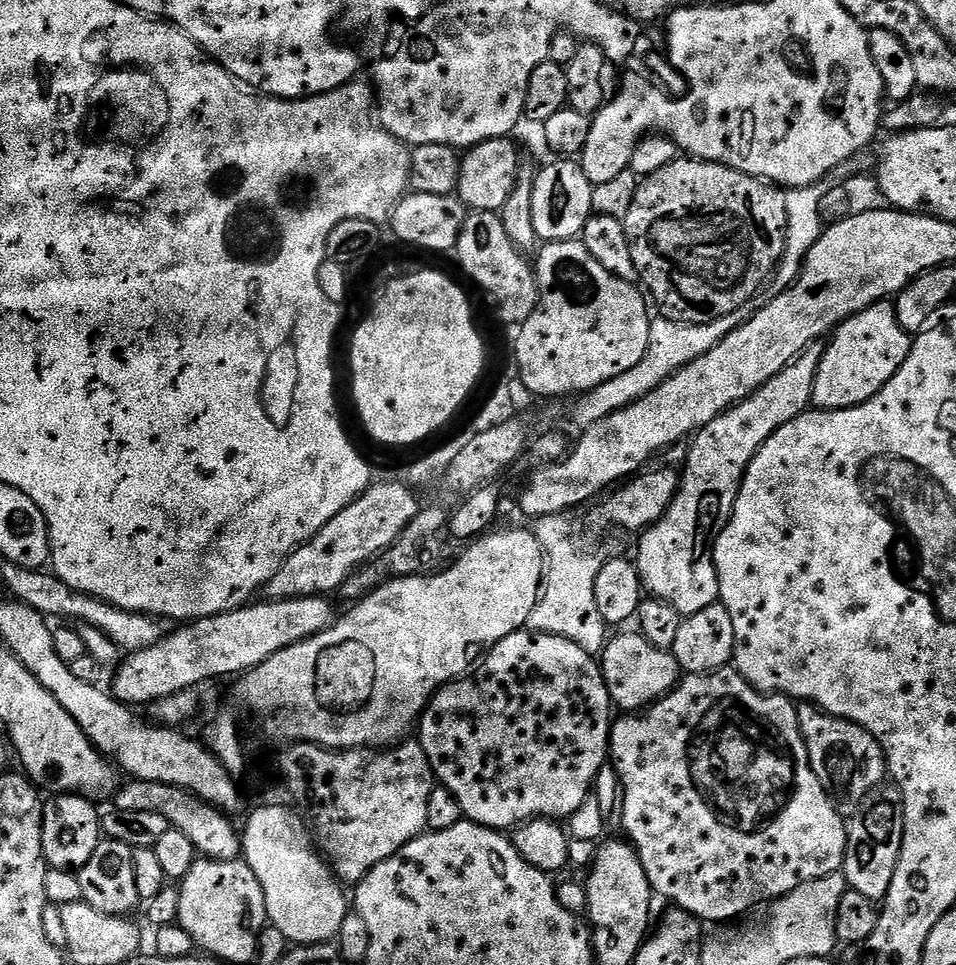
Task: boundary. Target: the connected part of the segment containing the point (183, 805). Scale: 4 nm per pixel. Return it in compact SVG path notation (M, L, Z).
M132 780L128 785L121 787L114 797L115 810L142 810L146 814L162 814L169 826L182 830L190 842L194 842L197 853L210 860L235 860L242 852L242 836L231 824L229 817L208 804L199 800L184 788L175 788L173 784L162 782L146 782Z

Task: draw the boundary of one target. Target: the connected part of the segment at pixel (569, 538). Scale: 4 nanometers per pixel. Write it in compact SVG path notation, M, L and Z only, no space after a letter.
M567 513L544 515L535 519L532 531L542 546L545 558L541 594L536 600L527 627L533 632L550 633L574 642L587 653L598 656L603 653L608 641L608 625L598 611L595 601L594 582L598 571L606 561L617 557L621 552L616 544L608 542L592 548L588 544L575 542L574 528Z

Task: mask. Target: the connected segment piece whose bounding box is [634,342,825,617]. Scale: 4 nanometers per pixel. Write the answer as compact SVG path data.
M817 342L811 344L798 359L787 364L770 382L766 382L760 389L752 393L747 400L740 401L727 408L718 418L714 418L705 428L699 429L691 437L688 457L682 465L682 475L678 480L676 496L670 502L666 514L656 524L643 529L639 533L640 549L634 555L636 569L640 572L640 583L643 591L651 599L661 600L674 610L680 612L681 617L698 614L698 610L706 610L706 606L717 603L720 599L718 574L712 561L712 548L722 530L730 522L734 502L740 493L744 475L748 464L756 456L756 451L782 426L796 420L803 412L809 411L812 404L814 378L818 374L820 360L824 356L825 345Z

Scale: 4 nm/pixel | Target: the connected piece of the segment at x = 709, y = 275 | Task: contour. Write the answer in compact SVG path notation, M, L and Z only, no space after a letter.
M678 158L670 162L670 166L662 166L658 174L650 174L640 180L640 189L634 194L634 203L624 215L626 238L630 242L630 258L634 258L634 266L639 283L646 289L647 295L661 308L663 315L669 320L677 320L679 324L709 324L718 318L726 318L726 314L734 314L746 302L757 299L760 287L769 283L775 273L776 265L784 257L784 247L788 241L788 211L786 210L785 189L766 180L760 180L745 172L734 170L725 164L715 164L709 160L695 158Z

